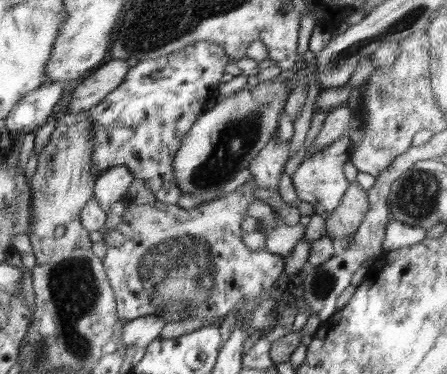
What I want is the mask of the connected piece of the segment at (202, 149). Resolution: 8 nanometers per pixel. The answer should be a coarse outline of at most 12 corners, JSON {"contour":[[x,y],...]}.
{"contour":[[297,63],[198,117],[172,165],[182,193],[229,182],[277,132]]}

